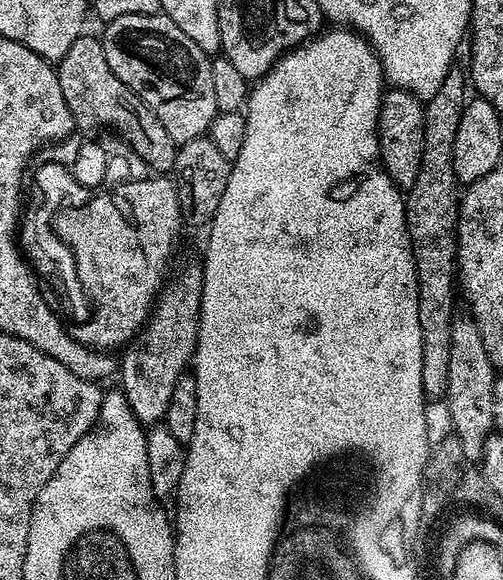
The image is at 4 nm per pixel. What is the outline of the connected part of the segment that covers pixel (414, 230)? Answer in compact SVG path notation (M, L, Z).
M453 64L446 72L446 80L442 80L442 88L438 88L438 92L434 92L432 98L427 99L424 107L424 151L422 152L422 168L418 172L418 180L412 185L412 189L407 191L406 201L404 203L404 215L406 216L406 224L408 225L408 238L412 242L412 255L416 261L416 279L420 285L420 303L418 304L418 316L420 317L420 327L422 328L422 388L424 389L425 399L432 400L432 398L443 399L448 392L448 381L450 380L450 332L452 331L452 319L454 311L452 311L452 286L454 290L454 283L458 278L458 271L456 268L456 229L458 228L458 220L460 219L460 200L461 195L456 194L458 183L456 180L456 173L452 167L452 145L454 144L454 136L458 136L458 120L462 120L462 112L464 106L467 104L470 97L470 78L460 64Z

